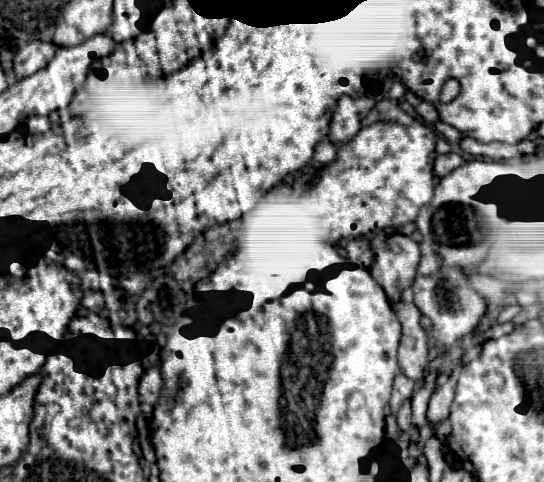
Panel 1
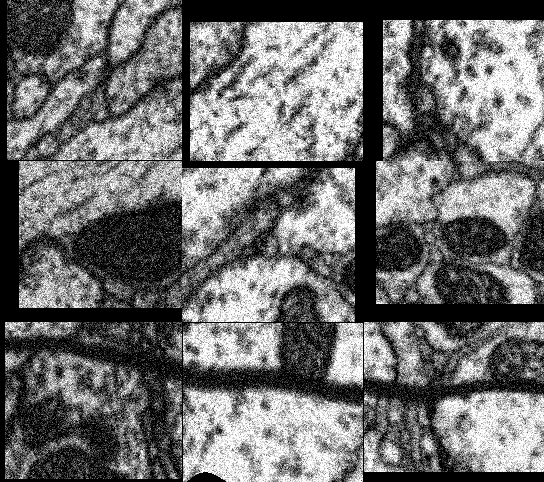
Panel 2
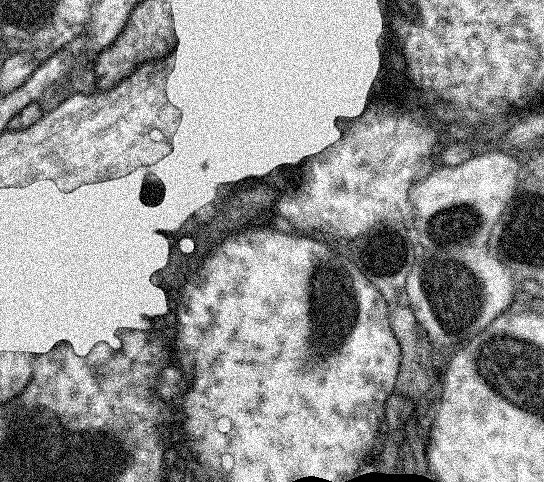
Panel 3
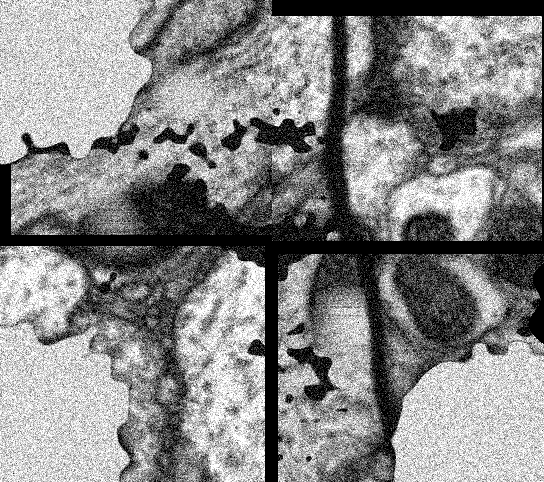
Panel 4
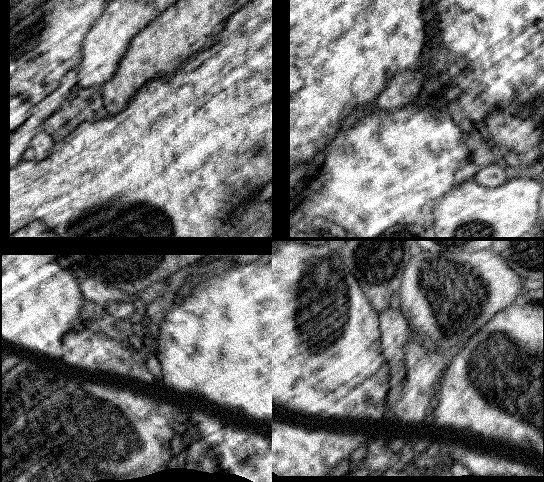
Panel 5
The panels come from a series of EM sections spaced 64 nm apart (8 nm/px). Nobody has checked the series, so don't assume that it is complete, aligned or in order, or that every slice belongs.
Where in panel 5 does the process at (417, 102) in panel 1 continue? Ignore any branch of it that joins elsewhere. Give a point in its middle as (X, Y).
(525, 140)

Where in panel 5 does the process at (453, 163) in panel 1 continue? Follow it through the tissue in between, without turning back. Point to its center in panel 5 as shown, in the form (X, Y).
(492, 176)

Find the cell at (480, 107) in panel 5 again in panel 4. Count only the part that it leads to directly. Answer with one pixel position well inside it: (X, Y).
(423, 114)

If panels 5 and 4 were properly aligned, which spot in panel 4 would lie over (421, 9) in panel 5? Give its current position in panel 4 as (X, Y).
(375, 21)

